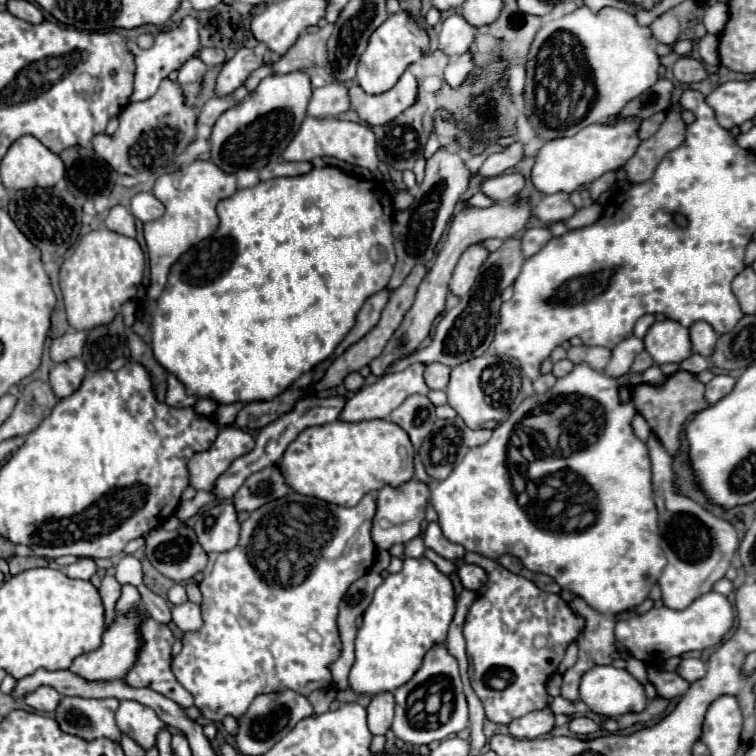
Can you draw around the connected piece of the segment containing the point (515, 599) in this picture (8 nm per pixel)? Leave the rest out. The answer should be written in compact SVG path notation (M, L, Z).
M465 553L463 561L481 565L487 571L487 591L471 605L463 627L463 635L467 641L467 657L471 663L471 685L477 697L483 701L485 717L493 723L509 725L509 721L523 717L529 711L543 709L547 705L547 681L557 671L567 645L571 641L577 641L577 635L581 633L585 621L577 613L573 613L561 597L541 591L529 579L507 571L503 565L489 557Z

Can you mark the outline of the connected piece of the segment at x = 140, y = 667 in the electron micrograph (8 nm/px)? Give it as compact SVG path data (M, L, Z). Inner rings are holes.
M147 617L145 623L143 623L143 627L141 627L141 637L143 637L143 641L145 641L145 643L143 643L143 649L141 649L141 653L139 653L139 657L137 657L137 663L135 663L133 669L127 673L125 681L127 681L129 685L133 685L133 687L149 687L149 689L153 689L153 691L157 691L157 693L173 699L173 701L179 703L181 707L191 707L191 705L193 705L191 693L175 679L175 675L173 675L173 671L171 671L171 645L173 645L175 637L173 637L173 633L169 631L169 627L153 621L151 617Z

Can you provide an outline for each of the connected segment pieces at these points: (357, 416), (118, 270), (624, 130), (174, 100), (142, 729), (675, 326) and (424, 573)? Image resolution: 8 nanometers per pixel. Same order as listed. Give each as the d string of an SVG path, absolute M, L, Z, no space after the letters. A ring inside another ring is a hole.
M413 363L409 365L405 371L399 371L399 373L393 373L393 375L383 375L377 383L369 385L369 387L363 387L355 393L355 397L351 397L341 413L339 419L343 421L365 421L365 419L385 419L389 417L389 413L401 405L401 401L405 401L405 397L413 395L413 393L421 393L421 395L427 395L429 389L423 381L423 373L425 373L425 363Z
M94 197L86 200L82 217L84 225L81 226L77 241L67 250L66 259L59 269L65 311L73 329L89 331L97 325L111 323L121 311L121 305L137 295L137 287L143 279L143 249L135 239L107 229L107 215L109 211L104 213L95 209Z
M621 121L621 125L589 125L581 129L573 137L559 137L553 141L547 141L537 157L535 165L531 169L531 183L537 191L549 195L549 193L571 193L581 187L589 187L595 179L599 179L603 173L619 169L633 157L637 151L637 145L641 143L637 135L639 121Z
M165 79L151 99L123 107L119 113L119 129L113 135L95 135L91 143L95 153L117 173L139 175L143 171L163 169L169 161L175 161L195 135L195 123L195 109L185 103L181 87Z
M121 701L115 723L121 733L129 735L137 741L143 749L151 749L157 743L157 733L163 731L167 725L157 717L157 713L137 701Z
M655 321L643 337L645 351L655 363L681 363L691 355L689 329L677 321Z
M407 557L399 573L389 575L375 591L371 605L363 613L363 623L355 637L355 663L349 673L349 685L353 691L363 695L395 691L405 685L409 677L421 667L421 657L439 643L445 643L449 623L455 615L455 591L447 575L443 575L435 563L427 557Z

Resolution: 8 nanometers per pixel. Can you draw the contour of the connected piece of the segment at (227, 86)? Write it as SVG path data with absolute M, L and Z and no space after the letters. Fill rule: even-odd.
M239 49L233 59L225 61L219 79L217 79L217 95L229 95L237 87L245 83L251 71L259 69L263 65L263 55L257 49Z

